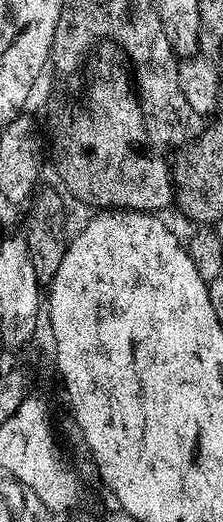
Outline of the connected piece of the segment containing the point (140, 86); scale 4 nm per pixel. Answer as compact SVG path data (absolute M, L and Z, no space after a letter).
M131 65L131 78L137 98L141 100L150 147L161 153L176 153L205 132L206 120L191 109L187 97L183 97L183 89L179 89L179 66L176 69L147 69Z

